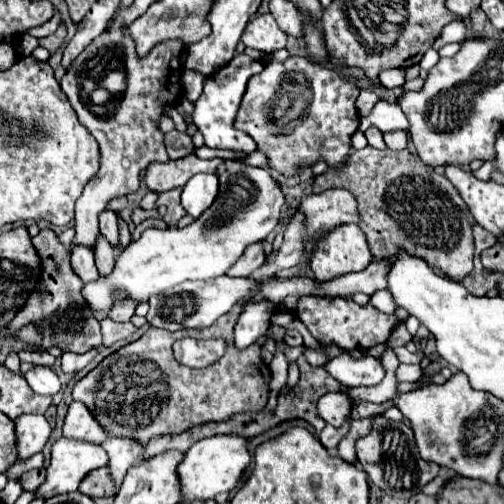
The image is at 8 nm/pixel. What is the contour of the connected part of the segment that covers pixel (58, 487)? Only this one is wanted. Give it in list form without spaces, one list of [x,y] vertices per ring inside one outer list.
[[[58,439],[52,445],[52,461],[46,469],[46,481],[34,491],[36,497],[48,499],[60,493],[76,491],[80,481],[98,467],[108,463],[108,455],[100,445]]]

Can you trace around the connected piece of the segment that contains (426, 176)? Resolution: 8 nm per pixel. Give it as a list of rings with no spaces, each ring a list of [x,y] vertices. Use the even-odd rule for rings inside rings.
[[[368,145],[362,151],[354,151],[348,157],[346,165],[340,165],[336,171],[326,169],[322,175],[314,179],[314,193],[322,193],[334,187],[348,189],[356,197],[358,213],[360,213],[358,225],[366,235],[366,241],[370,245],[370,253],[374,255],[374,259],[390,255],[394,247],[404,247],[410,255],[426,259],[432,267],[438,267],[444,275],[448,275],[454,281],[462,281],[472,271],[472,255],[474,255],[472,225],[476,221],[470,215],[456,187],[444,175],[434,173],[432,167],[422,163],[418,155],[412,155],[408,149],[402,149],[402,151],[382,149],[380,151]]]

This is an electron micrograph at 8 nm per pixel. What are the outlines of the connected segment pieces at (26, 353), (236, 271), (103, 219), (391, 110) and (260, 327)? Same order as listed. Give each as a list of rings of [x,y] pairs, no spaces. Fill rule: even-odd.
[[[24,347],[18,353],[18,357],[20,357],[20,361],[34,363],[34,365],[46,365],[46,367],[50,367],[54,363],[54,357],[48,351],[30,351],[28,347]]]
[[[264,241],[248,245],[246,251],[242,253],[242,257],[228,269],[228,275],[232,275],[232,277],[248,277],[254,269],[258,269],[258,265],[262,265],[264,259],[266,259]]]
[[[106,209],[106,211],[100,213],[100,233],[110,241],[110,245],[114,249],[118,249],[120,235],[118,235],[118,223],[116,223],[116,213],[114,211]]]
[[[380,99],[380,101],[374,105],[370,117],[360,123],[360,129],[366,131],[366,127],[370,127],[370,125],[378,127],[382,133],[396,131],[396,129],[404,129],[404,131],[406,131],[406,129],[408,129],[408,119],[406,119],[406,115],[402,113],[402,109],[400,109],[398,103],[390,103],[390,101],[386,101],[386,99]]]
[[[258,301],[248,305],[234,327],[234,347],[236,349],[246,349],[252,343],[256,343],[258,337],[268,333],[270,327],[270,317],[276,311],[276,303],[268,301]]]

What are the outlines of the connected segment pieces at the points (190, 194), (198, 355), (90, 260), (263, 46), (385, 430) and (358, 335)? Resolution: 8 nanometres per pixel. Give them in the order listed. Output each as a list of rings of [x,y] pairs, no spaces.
[[[194,175],[182,189],[182,207],[196,219],[212,205],[216,193],[218,193],[216,175]]]
[[[184,337],[184,339],[178,339],[172,349],[174,349],[174,357],[182,365],[208,367],[222,357],[222,353],[226,351],[226,341],[222,341],[222,339],[196,341],[196,339]]]
[[[74,245],[72,247],[72,265],[84,283],[98,277],[98,269],[94,265],[94,251],[86,245]]]
[[[266,13],[266,15],[260,15],[260,17],[252,19],[246,25],[240,41],[246,47],[258,49],[262,53],[270,53],[270,51],[286,47],[286,33],[278,27],[274,17],[270,13]]]
[[[374,415],[372,429],[366,437],[358,437],[356,453],[362,469],[368,473],[370,481],[376,483],[380,489],[384,489],[388,495],[410,499],[424,487],[428,481],[432,481],[438,475],[438,465],[432,461],[424,461],[418,453],[414,433],[412,429],[402,421],[390,421],[382,415]]]
[[[300,299],[302,313],[296,313],[296,317],[308,327],[312,337],[316,337],[322,343],[338,343],[342,349],[362,349],[368,351],[374,345],[384,345],[392,333],[392,329],[398,325],[398,319],[394,315],[384,315],[376,311],[372,305],[356,305],[350,299]]]

